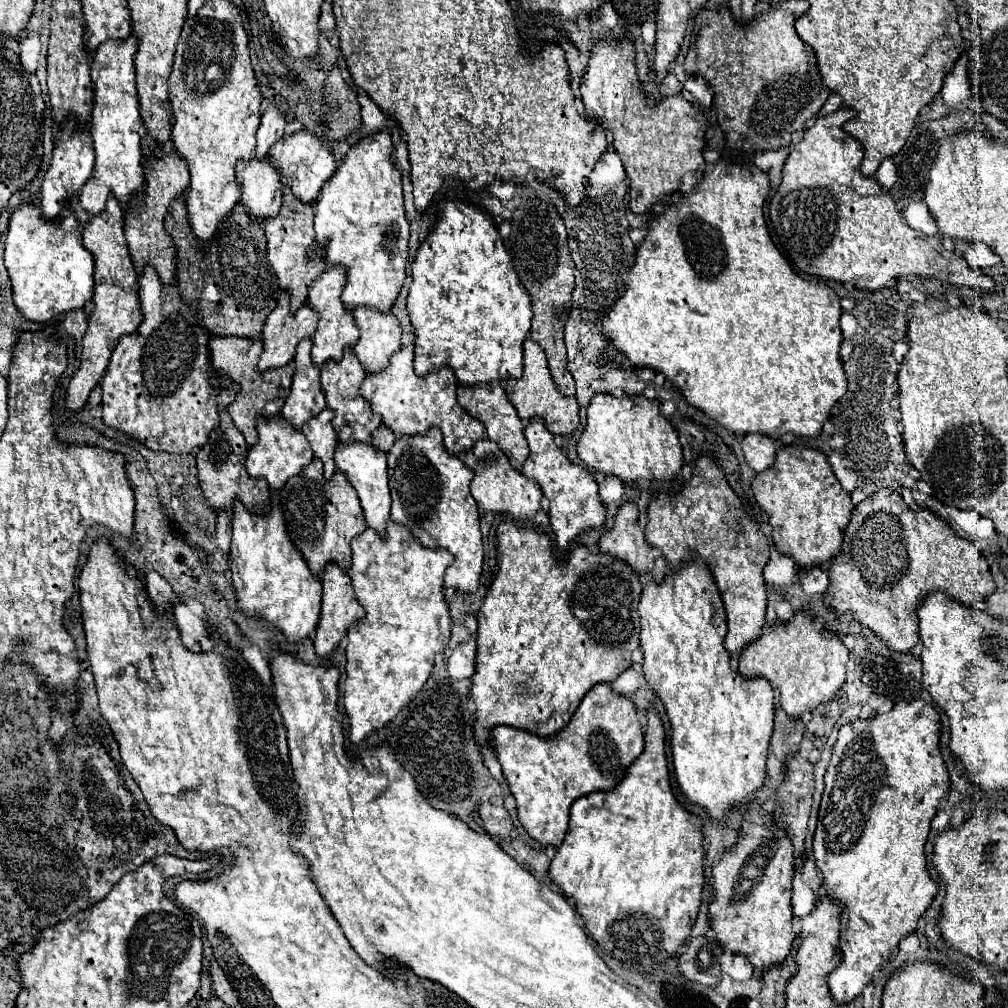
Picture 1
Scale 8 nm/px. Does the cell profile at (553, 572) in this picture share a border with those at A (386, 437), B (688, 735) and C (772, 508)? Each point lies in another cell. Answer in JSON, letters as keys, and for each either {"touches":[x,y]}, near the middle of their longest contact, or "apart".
{"A":"apart","B":{"touches":[638,611]},"C":"apart"}

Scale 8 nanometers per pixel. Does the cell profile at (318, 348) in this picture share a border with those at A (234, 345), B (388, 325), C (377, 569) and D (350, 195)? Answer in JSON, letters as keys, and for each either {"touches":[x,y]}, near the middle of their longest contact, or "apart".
{"A":"apart","B":{"touches":[357,327]},"C":"apart","D":{"touches":[344,286]}}

